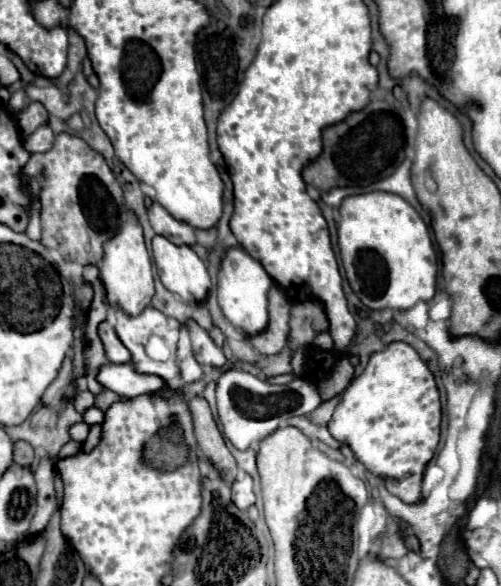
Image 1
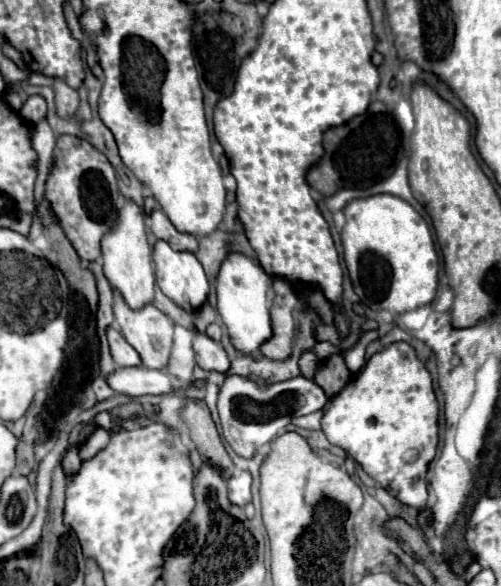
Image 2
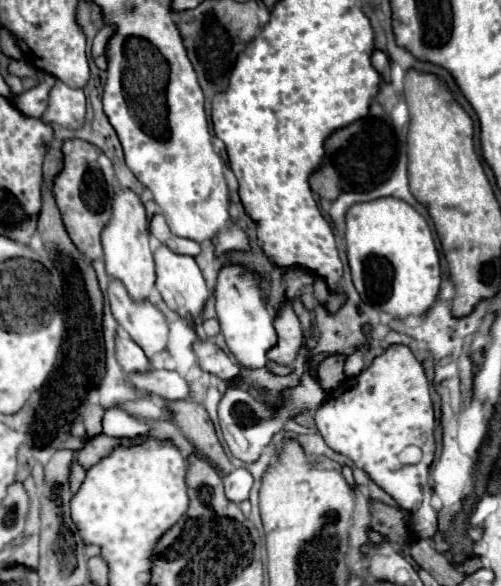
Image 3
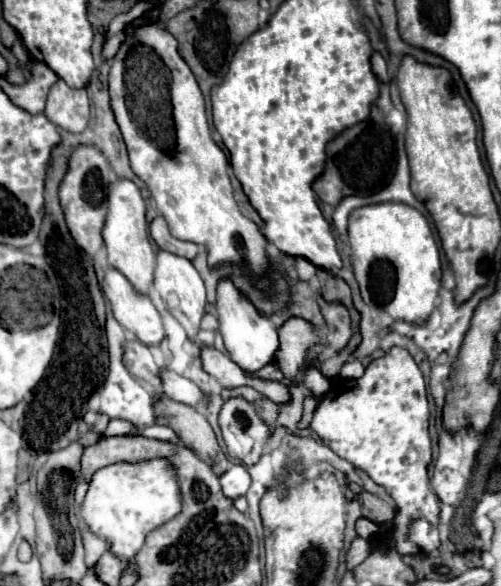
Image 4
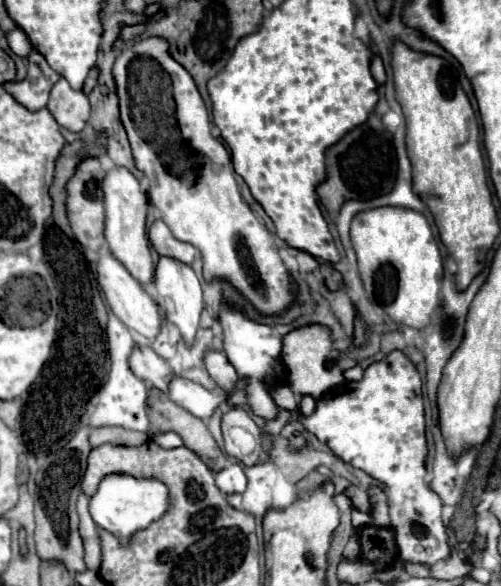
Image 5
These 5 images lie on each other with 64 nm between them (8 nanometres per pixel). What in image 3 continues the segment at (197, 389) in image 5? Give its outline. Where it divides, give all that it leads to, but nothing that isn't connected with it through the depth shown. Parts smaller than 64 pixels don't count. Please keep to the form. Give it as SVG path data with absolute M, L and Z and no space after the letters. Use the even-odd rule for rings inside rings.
M152 370L146 374L128 374L128 380L132 380L132 386L162 396L164 400L188 400L190 398L190 386L188 382L172 372L172 370Z

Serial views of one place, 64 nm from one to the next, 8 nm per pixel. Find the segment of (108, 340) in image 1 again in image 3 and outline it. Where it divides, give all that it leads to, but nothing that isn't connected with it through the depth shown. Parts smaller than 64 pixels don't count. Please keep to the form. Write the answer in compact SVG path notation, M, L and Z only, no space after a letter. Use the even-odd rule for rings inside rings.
M118 334L116 336L116 358L124 372L148 372L152 370L152 364L144 350L128 336Z

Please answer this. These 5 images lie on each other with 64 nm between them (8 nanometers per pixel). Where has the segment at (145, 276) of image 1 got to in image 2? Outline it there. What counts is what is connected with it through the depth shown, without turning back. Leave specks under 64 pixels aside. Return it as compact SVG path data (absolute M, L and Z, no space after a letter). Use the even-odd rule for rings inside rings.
M124 200L118 210L116 226L102 238L102 266L114 290L120 290L130 308L142 308L154 298L154 268L152 252L144 230L144 212L132 200Z

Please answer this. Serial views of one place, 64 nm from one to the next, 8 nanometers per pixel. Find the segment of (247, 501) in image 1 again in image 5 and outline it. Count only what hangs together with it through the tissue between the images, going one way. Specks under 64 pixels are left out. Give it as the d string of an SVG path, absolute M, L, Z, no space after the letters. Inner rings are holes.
M232 464L232 466L216 472L214 480L216 480L216 486L224 494L234 494L234 492L242 494L246 490L246 476L244 476L244 470L238 464Z

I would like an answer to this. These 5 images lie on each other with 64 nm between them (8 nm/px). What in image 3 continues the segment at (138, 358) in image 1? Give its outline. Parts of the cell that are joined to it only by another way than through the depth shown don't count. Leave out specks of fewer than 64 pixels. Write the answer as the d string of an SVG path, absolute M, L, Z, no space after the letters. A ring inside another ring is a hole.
M116 278L108 282L108 302L116 322L144 348L144 352L148 352L148 358L166 348L168 322L154 304L148 300L134 302L124 284Z

